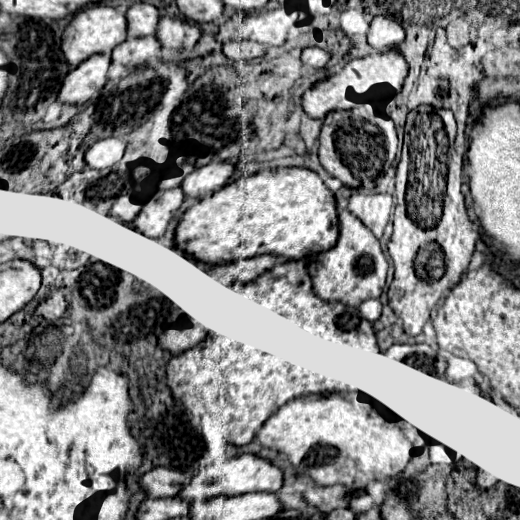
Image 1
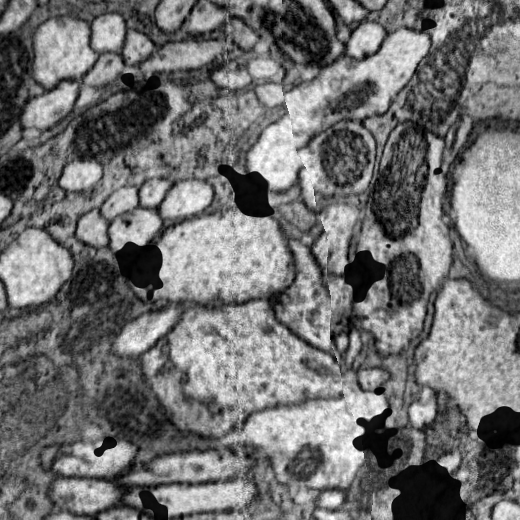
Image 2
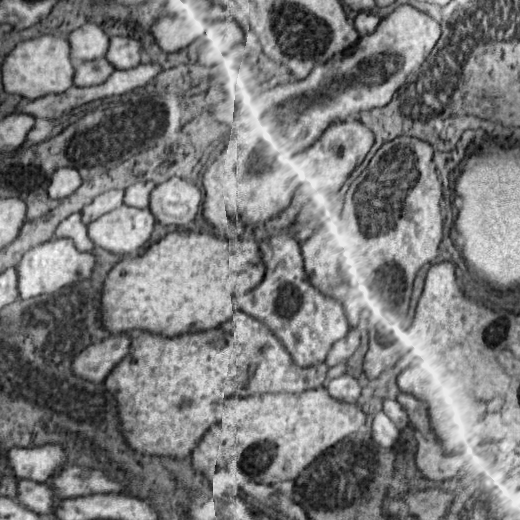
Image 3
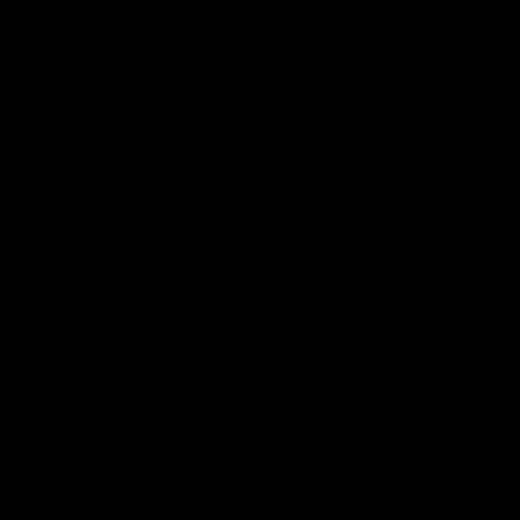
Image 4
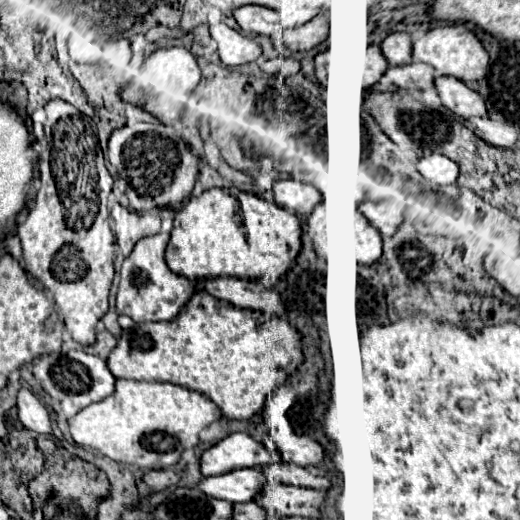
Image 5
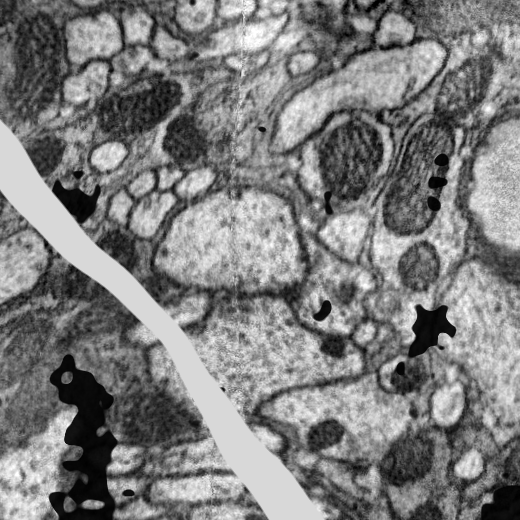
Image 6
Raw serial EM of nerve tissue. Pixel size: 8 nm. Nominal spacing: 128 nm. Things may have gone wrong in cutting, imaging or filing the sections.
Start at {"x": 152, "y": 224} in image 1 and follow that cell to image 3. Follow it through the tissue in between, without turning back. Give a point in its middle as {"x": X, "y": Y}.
{"x": 125, "y": 230}

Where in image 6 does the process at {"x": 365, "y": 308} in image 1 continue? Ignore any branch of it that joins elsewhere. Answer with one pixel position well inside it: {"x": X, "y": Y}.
{"x": 366, "y": 332}

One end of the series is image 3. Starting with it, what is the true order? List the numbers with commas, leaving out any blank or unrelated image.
3, 2, 6, 1, 5

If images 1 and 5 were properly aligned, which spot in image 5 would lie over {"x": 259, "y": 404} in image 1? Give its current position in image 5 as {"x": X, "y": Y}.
{"x": 234, "y": 387}

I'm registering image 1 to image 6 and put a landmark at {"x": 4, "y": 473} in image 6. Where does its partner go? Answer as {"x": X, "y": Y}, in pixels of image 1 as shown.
{"x": 27, "y": 483}

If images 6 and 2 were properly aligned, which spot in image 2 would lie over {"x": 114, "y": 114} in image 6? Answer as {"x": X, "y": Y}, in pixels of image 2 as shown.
{"x": 96, "y": 132}

